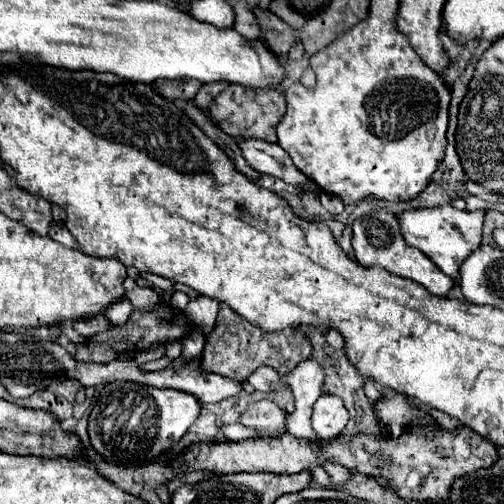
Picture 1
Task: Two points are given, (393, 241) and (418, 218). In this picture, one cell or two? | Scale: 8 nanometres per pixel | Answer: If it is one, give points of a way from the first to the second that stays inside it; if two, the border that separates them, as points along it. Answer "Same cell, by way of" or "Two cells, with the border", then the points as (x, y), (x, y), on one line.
Two cells, with the border (397, 217), (403, 240), (409, 246), (421, 250), (427, 258), (430, 258), (436, 264), (440, 271), (443, 271), (450, 279), (457, 282)

